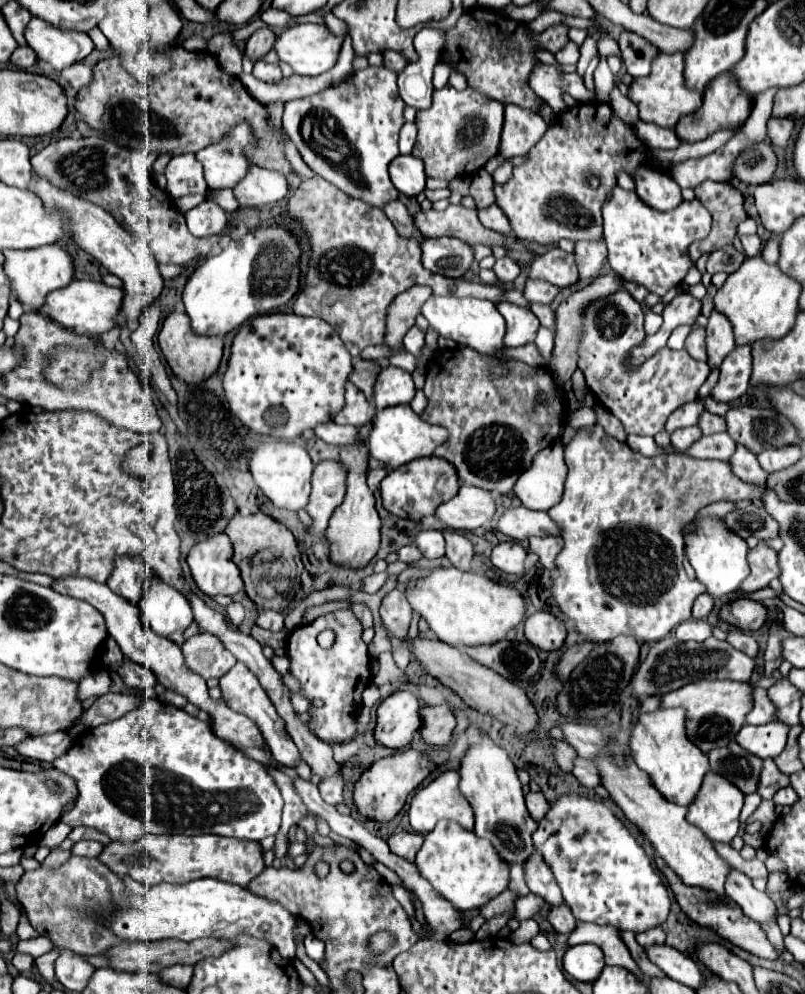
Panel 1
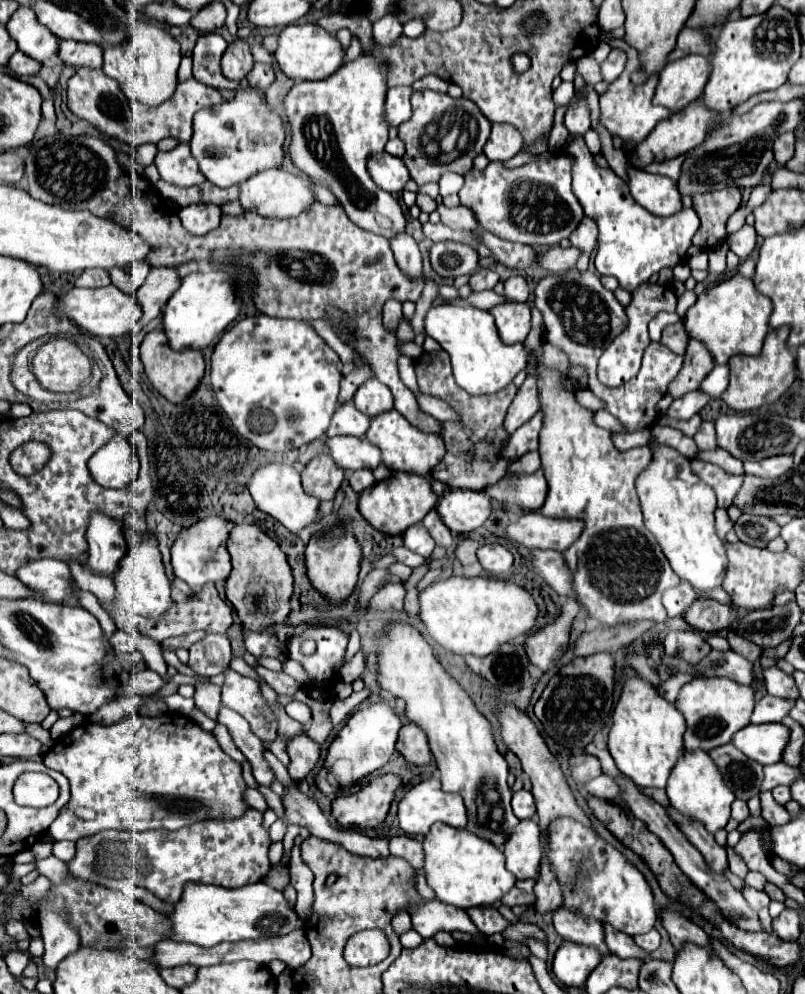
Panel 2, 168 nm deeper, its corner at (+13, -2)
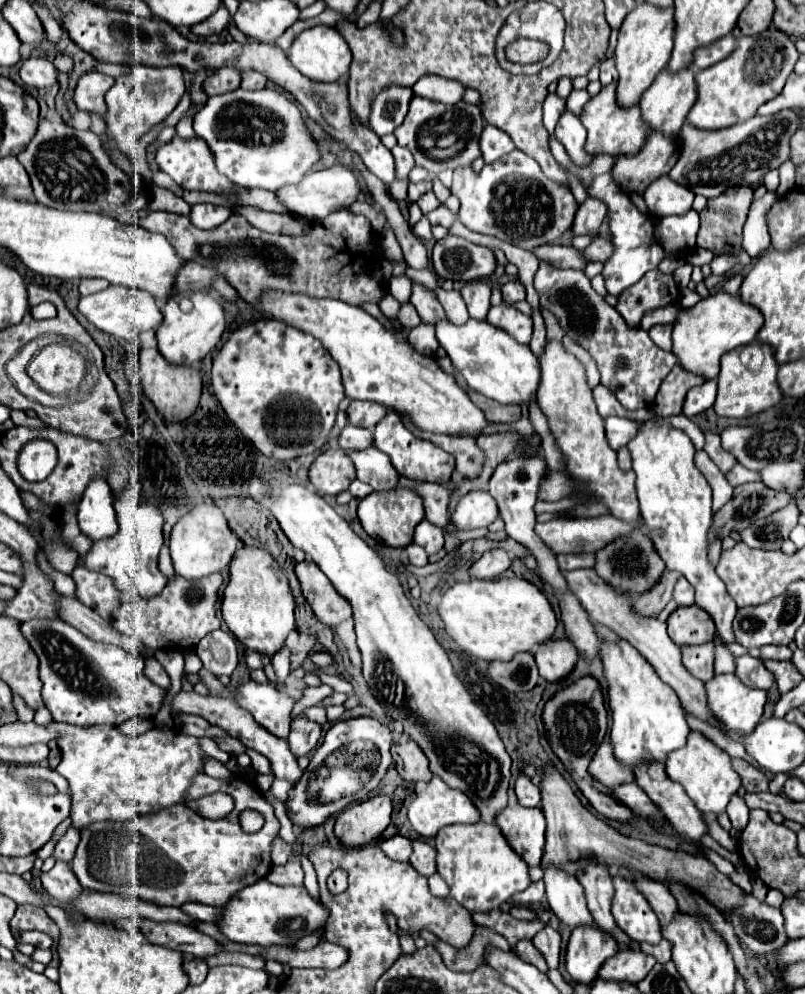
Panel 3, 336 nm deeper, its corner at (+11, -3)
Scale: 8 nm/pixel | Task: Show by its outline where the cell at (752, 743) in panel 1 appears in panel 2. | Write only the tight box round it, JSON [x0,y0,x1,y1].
[732,723,788,765]

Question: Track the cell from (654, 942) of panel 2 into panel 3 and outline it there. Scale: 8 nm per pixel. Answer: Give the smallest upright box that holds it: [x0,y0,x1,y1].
[640,940,670,964]

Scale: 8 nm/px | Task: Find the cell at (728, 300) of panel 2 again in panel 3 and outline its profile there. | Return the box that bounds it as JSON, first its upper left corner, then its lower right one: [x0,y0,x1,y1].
[672,290,762,380]

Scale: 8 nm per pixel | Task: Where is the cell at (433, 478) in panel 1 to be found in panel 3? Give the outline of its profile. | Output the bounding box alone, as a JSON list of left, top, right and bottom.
[358,488,424,548]

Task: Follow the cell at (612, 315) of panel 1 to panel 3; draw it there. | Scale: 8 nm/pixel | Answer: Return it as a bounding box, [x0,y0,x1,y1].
[534,262,676,410]

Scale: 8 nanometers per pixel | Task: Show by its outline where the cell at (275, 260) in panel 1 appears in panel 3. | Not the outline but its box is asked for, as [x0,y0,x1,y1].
[156,292,226,364]

